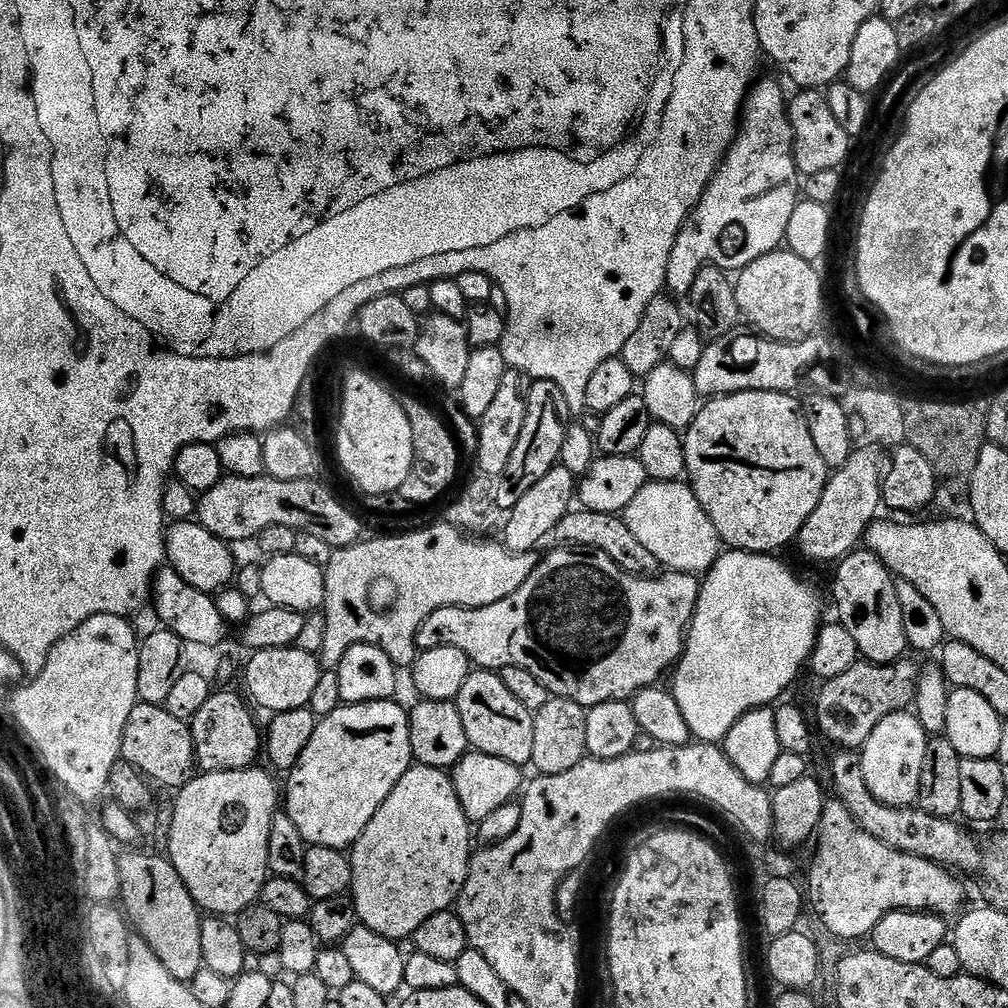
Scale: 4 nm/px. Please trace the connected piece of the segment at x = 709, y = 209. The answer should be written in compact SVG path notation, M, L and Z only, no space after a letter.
M762 80L753 83L744 99L736 139L728 147L702 198L688 213L674 250L670 250L664 282L673 297L686 298L694 286L694 278L703 268L723 268L729 274L736 274L785 243L790 214L794 214L798 203L789 101L786 96L784 100L778 81Z

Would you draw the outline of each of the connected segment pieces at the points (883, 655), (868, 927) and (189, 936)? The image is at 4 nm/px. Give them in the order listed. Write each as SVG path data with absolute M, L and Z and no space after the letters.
M867 550L849 552L835 568L832 596L836 599L836 612L840 615L837 616L838 622L846 630L850 630L850 638L854 638L857 653L870 664L895 664L909 651L909 646L906 642L906 630L902 630L902 610L898 606L898 590L892 573L874 553Z
M832 798L825 803L815 844L816 857L808 868L806 900L821 926L840 940L871 937L874 926L888 912L934 912L948 918L951 912L959 913L965 907L964 888L947 867L882 846L878 838L870 838L854 822L840 800Z
M132 850L129 851L132 852L129 856L126 854L120 856L119 899L124 900L123 911L126 913L131 927L148 943L150 950L154 950L154 954L158 954L158 958L162 958L162 966L166 966L166 970L170 970L170 974L174 974L174 978L190 982L194 978L194 974L198 974L198 970L204 967L202 930L200 929L201 909L197 908L194 898L186 890L178 870L174 870L171 860L163 855L160 855L161 857L147 856L146 853L140 851L144 850Z

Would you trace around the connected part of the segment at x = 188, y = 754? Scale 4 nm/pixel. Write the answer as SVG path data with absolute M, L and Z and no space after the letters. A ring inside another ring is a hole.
M137 702L134 710L130 710L130 718L126 718L126 730L122 730L120 759L134 766L153 785L161 784L171 790L185 788L198 772L189 721L174 718L174 714L161 705Z

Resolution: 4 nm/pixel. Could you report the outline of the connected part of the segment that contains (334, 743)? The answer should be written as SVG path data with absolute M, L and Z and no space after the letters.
M395 699L361 704L341 703L328 717L317 719L310 742L298 758L296 767L287 773L288 793L282 796L290 822L298 826L298 834L302 834L305 844L351 849L362 830L370 826L370 818L378 814L378 806L382 806L382 802L390 798L390 790L398 786L398 778L402 778L402 774L412 767L410 712L407 707L404 709L396 703Z

